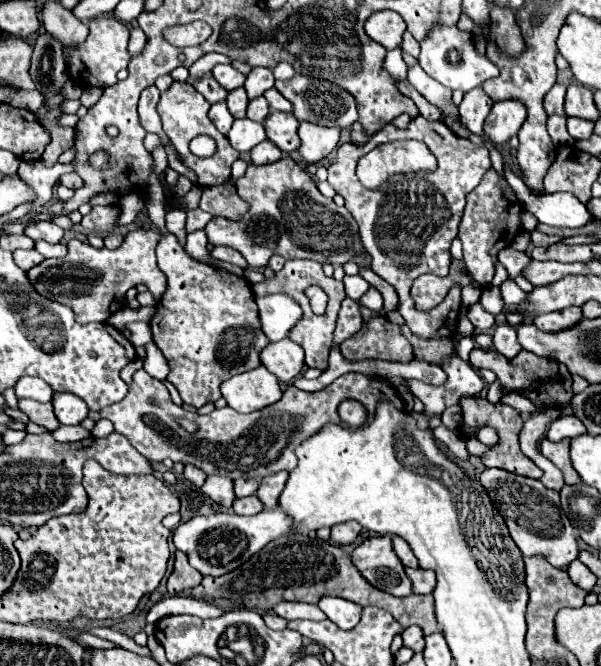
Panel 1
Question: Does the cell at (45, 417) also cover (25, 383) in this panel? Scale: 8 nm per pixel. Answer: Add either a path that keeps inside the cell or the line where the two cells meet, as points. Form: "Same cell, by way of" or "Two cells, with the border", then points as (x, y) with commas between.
Two cells, with the border (19, 399), (30, 399), (35, 400), (36, 402), (43, 403), (51, 402)

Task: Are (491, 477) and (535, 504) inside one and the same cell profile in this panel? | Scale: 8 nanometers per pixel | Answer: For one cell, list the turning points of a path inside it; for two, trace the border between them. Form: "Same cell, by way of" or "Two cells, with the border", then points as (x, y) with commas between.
Same cell, by way of (513, 489)

